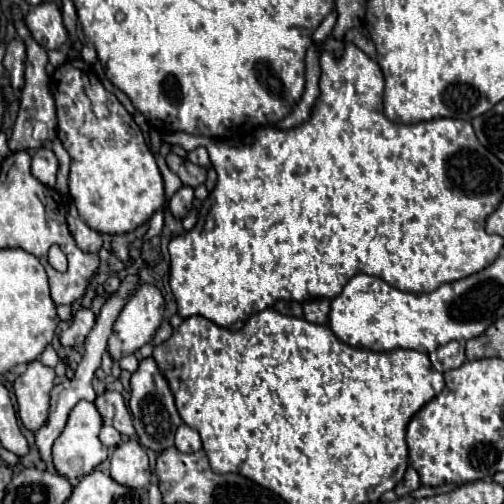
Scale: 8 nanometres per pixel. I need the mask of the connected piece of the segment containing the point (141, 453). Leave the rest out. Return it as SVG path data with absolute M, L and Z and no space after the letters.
M129 439L119 443L111 455L111 477L127 487L147 487L151 479L149 459L145 449Z

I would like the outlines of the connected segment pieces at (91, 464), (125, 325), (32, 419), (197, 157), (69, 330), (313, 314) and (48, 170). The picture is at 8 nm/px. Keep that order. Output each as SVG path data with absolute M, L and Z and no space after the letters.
M79 401L69 413L63 433L53 443L53 465L59 475L67 479L81 479L83 475L89 475L101 461L107 459L107 447L103 447L97 437L99 429L101 429L101 415L97 407L89 401Z
M141 285L119 313L109 337L109 355L121 359L149 343L161 325L165 299L155 285Z
M39 359L27 365L27 371L15 379L15 397L23 425L37 431L49 413L49 393L55 385L55 371Z
M197 147L193 151L187 153L187 159L201 165L201 167L209 167L209 155L207 155L207 149L205 147Z
M81 307L73 319L69 321L69 325L65 325L65 331L59 333L59 341L63 347L75 347L75 345L83 345L85 337L89 335L91 327L95 323L95 313L91 309Z
M311 299L311 301L303 303L303 311L305 311L305 319L309 319L311 323L327 325L331 301L329 299Z
M41 147L37 149L37 153L33 155L33 165L31 165L31 171L33 175L47 187L55 187L55 181L57 181L57 157L53 155L51 149L47 147Z

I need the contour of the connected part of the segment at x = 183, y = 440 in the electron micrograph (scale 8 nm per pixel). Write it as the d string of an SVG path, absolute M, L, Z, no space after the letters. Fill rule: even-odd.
M181 425L175 433L175 447L181 453L195 453L195 451L201 449L201 437L189 425Z

